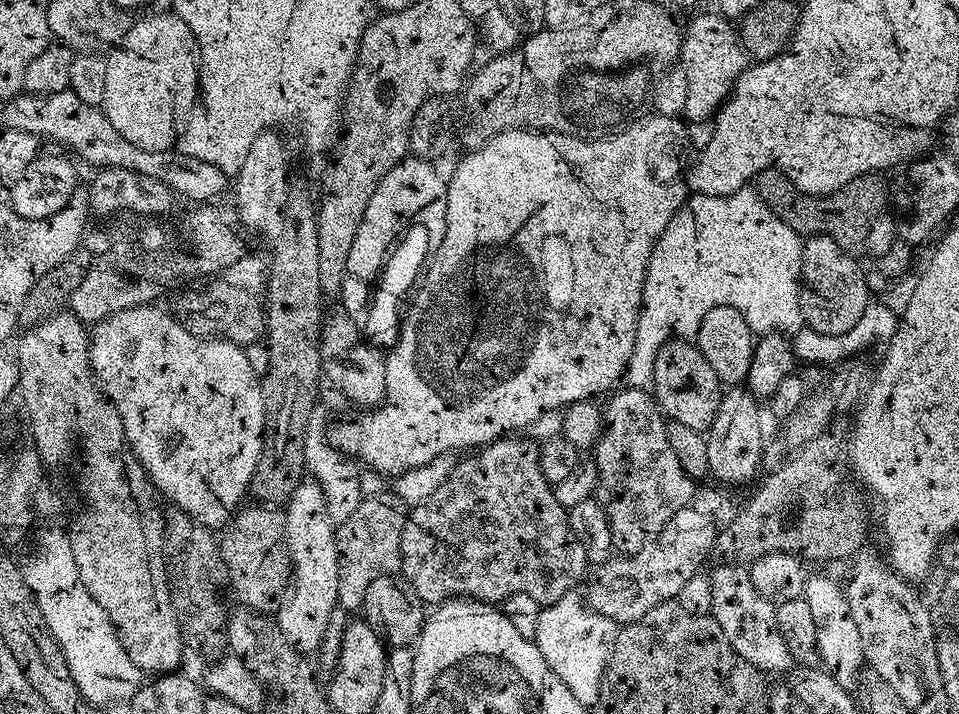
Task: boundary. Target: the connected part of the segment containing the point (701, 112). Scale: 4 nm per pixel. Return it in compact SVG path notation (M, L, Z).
M712 12L694 17L692 25L689 28L687 25L680 41L678 64L684 69L686 78L686 106L683 115L698 125L711 121L720 111L736 87L736 79L744 73L746 67L746 53L740 46L737 29L733 25L731 28L728 25L731 23L723 15Z

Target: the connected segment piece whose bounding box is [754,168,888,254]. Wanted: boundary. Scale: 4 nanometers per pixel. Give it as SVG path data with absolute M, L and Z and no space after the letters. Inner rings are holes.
M774 168L756 175L754 187L762 202L790 230L799 232L801 237L829 236L842 250L856 254L864 248L866 238L870 234L870 226L885 211L888 204L888 188L884 185L885 177L880 174L859 176L848 183L845 188L838 189L828 196L805 196L797 190L789 180Z

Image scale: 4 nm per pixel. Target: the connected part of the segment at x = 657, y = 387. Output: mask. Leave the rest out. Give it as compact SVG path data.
M673 338L658 350L658 358L652 375L654 399L668 420L690 426L690 430L707 433L718 414L722 385L718 374L710 370L710 362L700 356L695 343Z

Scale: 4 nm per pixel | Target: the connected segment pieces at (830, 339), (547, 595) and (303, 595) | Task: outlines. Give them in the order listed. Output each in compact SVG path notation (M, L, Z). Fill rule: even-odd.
M908 272L903 277L897 279L895 284L888 292L884 293L880 300L871 299L866 310L863 311L862 318L855 324L854 330L848 330L846 334L824 335L818 334L812 328L804 326L793 335L793 355L797 361L802 360L806 364L836 364L838 366L870 347L872 347L880 337L891 338L896 333L907 306L910 306L911 296L915 293L920 277L917 273Z
M520 438L493 440L479 449L453 480L445 479L432 499L415 505L407 513L400 547L400 572L425 605L439 606L453 598L467 598L496 606L499 600L511 596L529 596L536 606L547 606L557 604L575 589L572 587L580 579L585 579L584 567L589 567L589 558L583 543L574 539L574 528L568 523L561 497L552 493L553 485L542 474L541 449L531 439L516 439Z
M308 478L298 485L286 505L288 511L288 552L290 557L290 595L279 609L282 634L301 654L316 652L328 636L332 615L338 612L340 551L336 545L337 529L328 515L326 498L320 485ZM292 555L292 560L291 556ZM293 580L293 584L292 584Z

